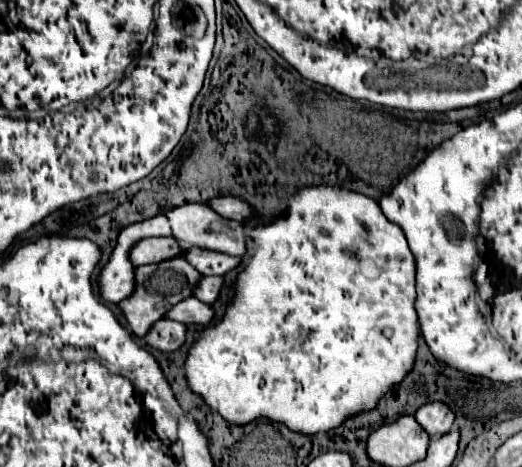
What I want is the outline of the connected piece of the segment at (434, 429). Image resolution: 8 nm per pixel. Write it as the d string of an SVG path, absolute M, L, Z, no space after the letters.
M432 402L432 404L418 408L414 418L416 418L416 422L420 422L420 426L424 428L424 432L430 438L444 436L446 432L450 432L450 428L454 424L452 410L442 402Z

